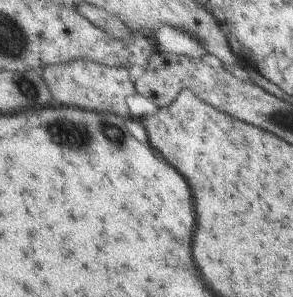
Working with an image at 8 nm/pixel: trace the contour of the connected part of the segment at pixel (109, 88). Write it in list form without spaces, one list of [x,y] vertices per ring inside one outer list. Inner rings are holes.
[[[76,60],[70,64],[47,66],[43,76],[50,85],[57,103],[65,103],[67,107],[95,109],[103,113],[117,113],[127,119],[132,117],[131,95],[138,92],[138,87],[131,79],[129,66],[107,66],[88,60]]]

